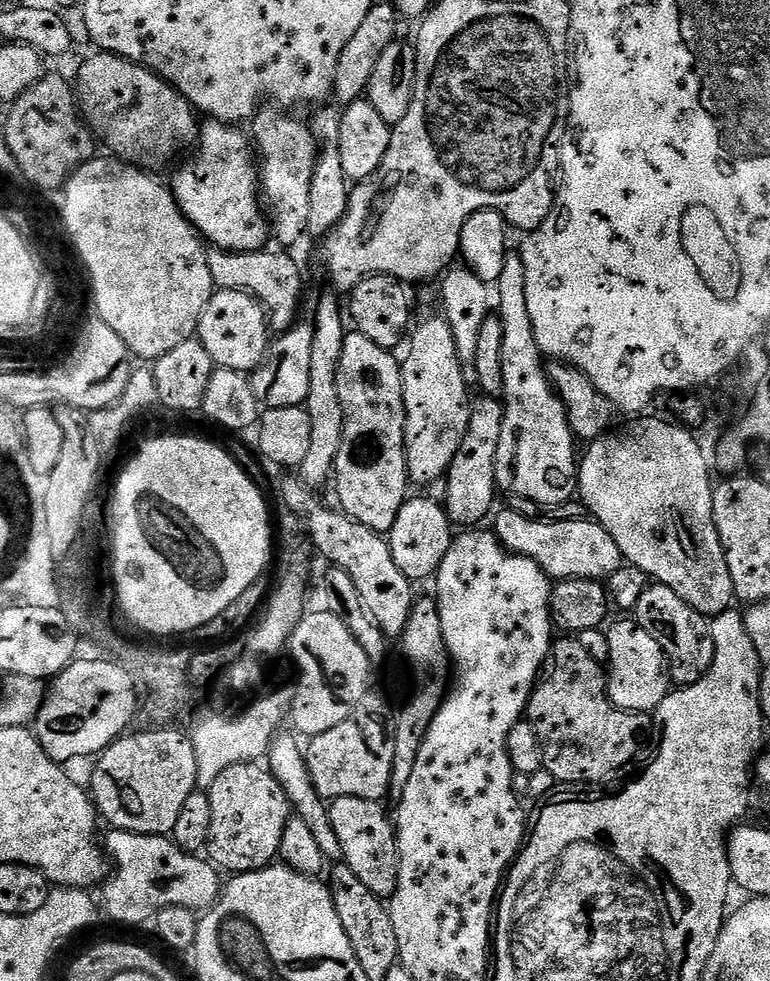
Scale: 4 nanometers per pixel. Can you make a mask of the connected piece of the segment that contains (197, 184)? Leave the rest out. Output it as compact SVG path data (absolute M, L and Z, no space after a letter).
M208 118L199 125L194 148L197 152L170 179L170 191L181 214L212 248L261 251L270 240L270 225L258 199L258 160L249 133L243 127Z

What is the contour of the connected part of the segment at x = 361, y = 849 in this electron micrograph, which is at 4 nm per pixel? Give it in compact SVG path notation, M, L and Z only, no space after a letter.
M338 798L328 804L330 826L342 842L342 860L359 880L366 885L370 894L390 898L398 886L398 846L396 845L396 826L390 812L379 800L366 798Z

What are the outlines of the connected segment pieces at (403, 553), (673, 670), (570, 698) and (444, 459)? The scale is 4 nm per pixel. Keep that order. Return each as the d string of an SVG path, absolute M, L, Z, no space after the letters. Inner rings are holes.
M420 496L409 498L404 501L402 510L398 510L398 518L394 522L390 533L390 543L394 562L402 574L413 582L419 582L427 578L435 577L436 571L440 569L442 558L450 550L454 539L454 525L448 519L447 511L443 503L427 500Z
M649 583L648 588L638 598L638 606L634 610L636 623L662 646L662 654L668 662L668 675L676 686L698 682L710 670L714 662L714 638L711 623L698 610L694 610L674 590L665 584Z
M579 638L560 639L553 643L550 667L528 700L526 719L534 726L534 734L538 734L540 753L544 759L543 769L549 771L559 783L583 783L588 777L602 776L632 756L637 743L649 735L650 720L643 712L627 712L614 706L608 697L605 665L586 654Z
M439 315L413 327L407 341L408 353L402 356L402 390L404 391L404 453L408 479L428 484L447 473L454 454L462 446L470 418L470 388L463 381L454 334Z

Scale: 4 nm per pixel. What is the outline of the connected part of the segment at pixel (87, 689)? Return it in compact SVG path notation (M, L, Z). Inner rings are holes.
M77 658L51 681L47 689L43 704L36 714L34 731L37 740L46 750L51 760L65 762L64 760L76 760L79 756L92 756L109 748L109 746L120 739L129 731L128 723L136 716L136 691L138 685L119 666L104 662L99 658L83 660Z

